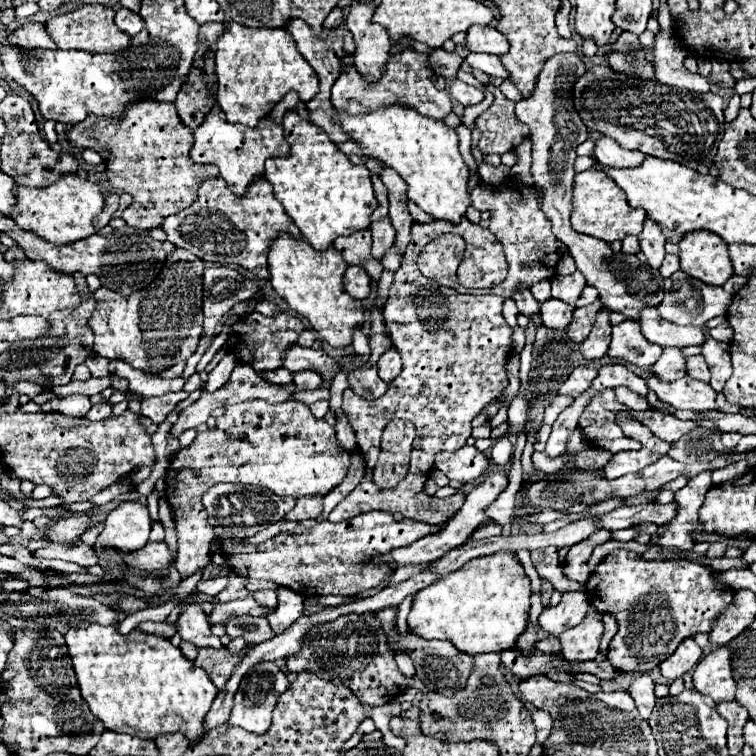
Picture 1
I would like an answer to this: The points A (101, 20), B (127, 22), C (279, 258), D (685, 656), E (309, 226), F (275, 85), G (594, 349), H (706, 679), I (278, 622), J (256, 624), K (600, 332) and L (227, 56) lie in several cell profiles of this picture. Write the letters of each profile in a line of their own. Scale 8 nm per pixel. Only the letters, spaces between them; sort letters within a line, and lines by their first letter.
A
B
C
D
E
F L
G K
H
I
J

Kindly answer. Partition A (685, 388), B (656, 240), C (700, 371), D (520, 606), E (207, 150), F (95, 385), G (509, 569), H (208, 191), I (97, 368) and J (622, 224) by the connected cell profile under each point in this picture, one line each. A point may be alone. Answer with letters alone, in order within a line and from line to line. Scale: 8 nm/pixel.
A
B
C
D G
E
F
H
I
J

